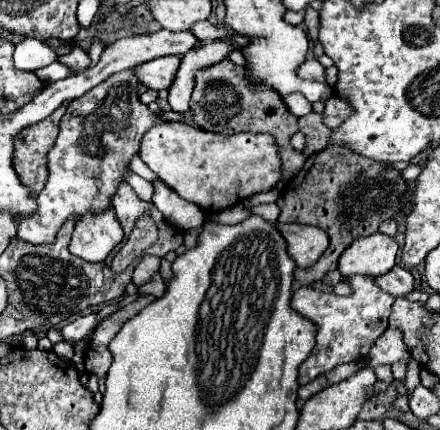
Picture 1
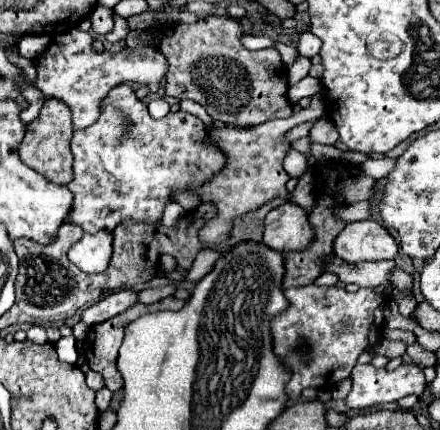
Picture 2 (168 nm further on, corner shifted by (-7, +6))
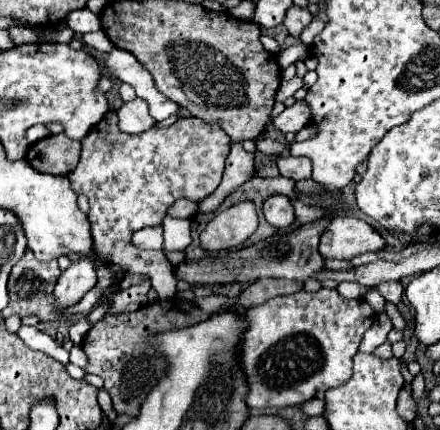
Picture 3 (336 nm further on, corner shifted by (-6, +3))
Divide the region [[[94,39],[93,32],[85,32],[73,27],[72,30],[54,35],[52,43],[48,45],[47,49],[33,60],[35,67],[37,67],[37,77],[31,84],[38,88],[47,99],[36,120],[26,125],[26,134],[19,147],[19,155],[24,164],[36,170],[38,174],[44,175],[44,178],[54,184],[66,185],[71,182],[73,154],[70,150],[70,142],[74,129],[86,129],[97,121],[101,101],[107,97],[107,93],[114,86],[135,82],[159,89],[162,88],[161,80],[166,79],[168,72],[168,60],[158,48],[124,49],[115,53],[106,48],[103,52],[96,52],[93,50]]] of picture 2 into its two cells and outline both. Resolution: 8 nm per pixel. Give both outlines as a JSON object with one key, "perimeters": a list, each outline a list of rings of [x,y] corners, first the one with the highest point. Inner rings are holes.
{"perimeters":[[[[73,27],[72,30],[56,34],[40,55],[34,59],[37,77],[31,82],[45,97],[57,98],[71,109],[74,129],[86,129],[97,121],[103,98],[114,86],[124,83],[138,83],[155,89],[162,88],[161,80],[166,79],[169,63],[158,48],[138,48],[120,52],[93,50],[93,32]]],[[[46,97],[45,104],[36,120],[26,125],[26,134],[19,147],[21,161],[36,170],[38,174],[58,185],[66,185],[72,180],[73,154],[70,142],[74,133],[71,109],[57,98]]]]}

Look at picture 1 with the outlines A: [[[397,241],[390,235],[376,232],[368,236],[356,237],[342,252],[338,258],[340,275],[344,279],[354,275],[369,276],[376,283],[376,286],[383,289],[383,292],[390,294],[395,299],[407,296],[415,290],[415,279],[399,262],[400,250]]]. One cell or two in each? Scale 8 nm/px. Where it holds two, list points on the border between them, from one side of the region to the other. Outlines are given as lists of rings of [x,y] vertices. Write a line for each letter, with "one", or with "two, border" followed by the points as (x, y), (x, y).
A: two, border (398, 262), (384, 274), (371, 277)

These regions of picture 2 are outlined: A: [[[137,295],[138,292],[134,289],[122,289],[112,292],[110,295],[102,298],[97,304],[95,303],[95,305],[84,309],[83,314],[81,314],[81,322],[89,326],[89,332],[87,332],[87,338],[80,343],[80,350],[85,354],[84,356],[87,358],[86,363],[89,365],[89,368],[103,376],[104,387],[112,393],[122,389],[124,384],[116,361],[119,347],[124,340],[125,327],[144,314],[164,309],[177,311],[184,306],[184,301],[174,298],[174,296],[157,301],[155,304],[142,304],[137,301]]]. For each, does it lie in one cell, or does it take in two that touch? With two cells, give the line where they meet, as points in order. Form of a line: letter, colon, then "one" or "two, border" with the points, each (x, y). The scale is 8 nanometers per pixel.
A: two, border (137, 301), (120, 313), (100, 321), (89, 329)

